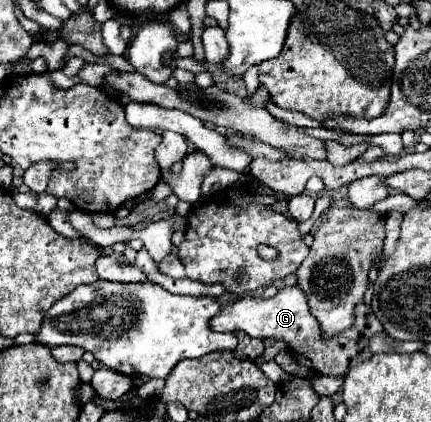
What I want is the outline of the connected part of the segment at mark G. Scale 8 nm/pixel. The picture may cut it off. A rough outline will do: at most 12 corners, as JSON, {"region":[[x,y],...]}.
{"region":[[296,285],[272,299],[242,297],[212,317],[214,331],[284,339],[320,375],[346,375],[384,331],[368,305],[322,339]]}

